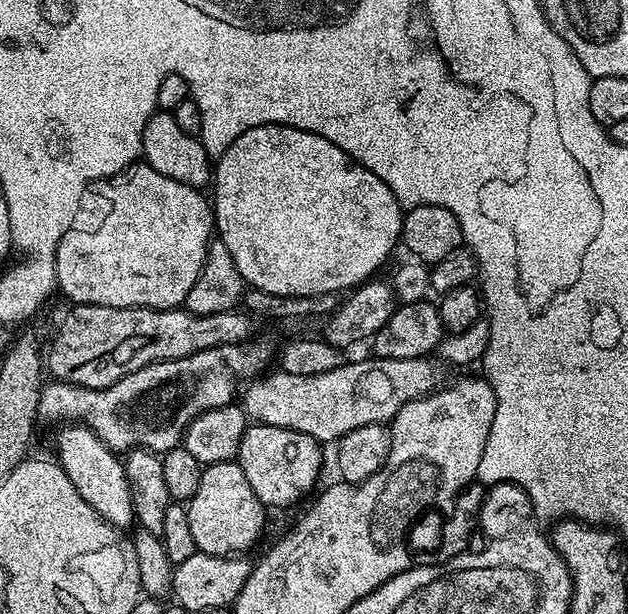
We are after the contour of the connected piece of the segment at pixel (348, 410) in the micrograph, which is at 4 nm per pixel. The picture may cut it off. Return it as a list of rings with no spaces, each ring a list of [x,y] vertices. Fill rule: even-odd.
[[[367,355],[364,361],[351,361],[338,365],[333,371],[325,371],[325,375],[289,375],[282,371],[264,372],[254,378],[247,390],[241,393],[243,412],[252,422],[273,427],[285,427],[289,431],[301,431],[320,443],[338,442],[349,431],[357,427],[370,425],[387,425],[413,399],[433,393],[444,384],[445,366],[434,356],[418,357],[417,359],[385,359]]]

